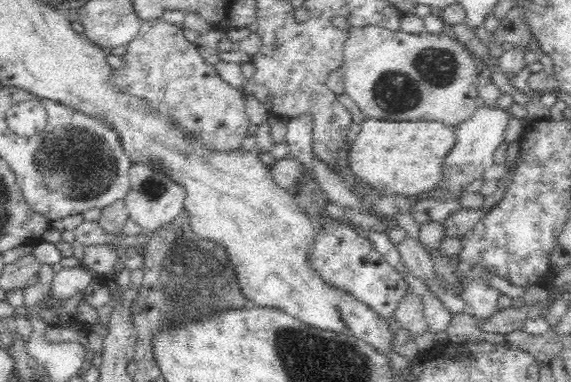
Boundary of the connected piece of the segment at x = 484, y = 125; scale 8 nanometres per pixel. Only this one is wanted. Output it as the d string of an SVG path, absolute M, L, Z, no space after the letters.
M485 105L483 109L477 109L477 113L469 121L457 125L455 127L457 141L449 151L451 155L445 159L445 179L431 193L451 191L453 195L457 195L457 193L463 193L475 179L481 179L483 173L495 165L495 151L505 141L509 119L511 119L511 111L507 111L505 107L491 109Z

